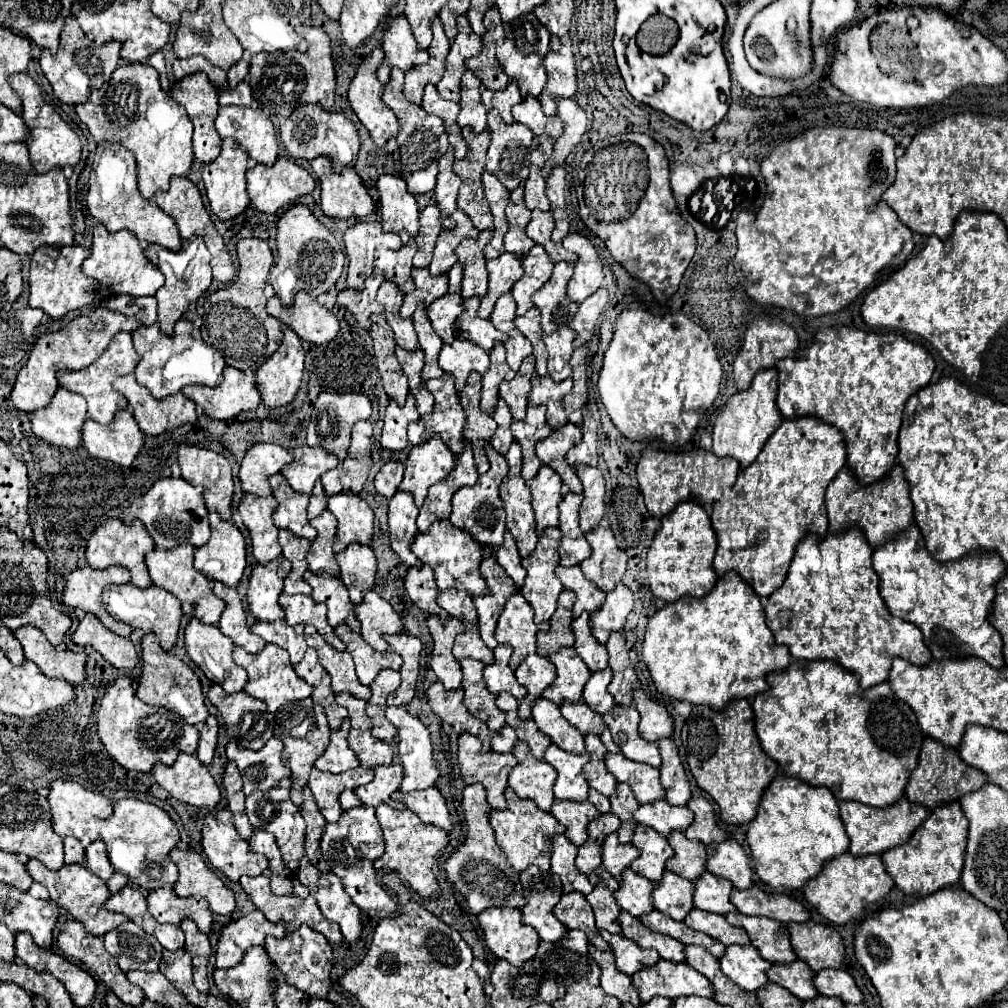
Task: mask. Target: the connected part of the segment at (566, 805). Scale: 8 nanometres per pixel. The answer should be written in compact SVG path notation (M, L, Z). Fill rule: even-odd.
M554 801L552 805L552 815L566 827L564 835L578 847L586 841L588 821L592 821L592 817L598 817L598 813L600 811L590 801Z

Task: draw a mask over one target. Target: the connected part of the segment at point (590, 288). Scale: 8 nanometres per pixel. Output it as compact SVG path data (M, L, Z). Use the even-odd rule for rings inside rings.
M578 233L568 235L562 241L562 245L566 251L572 251L578 255L578 261L574 265L574 275L568 283L566 295L574 303L582 303L586 297L590 297L596 289L602 287L602 281L604 281L602 261L600 261L594 245Z

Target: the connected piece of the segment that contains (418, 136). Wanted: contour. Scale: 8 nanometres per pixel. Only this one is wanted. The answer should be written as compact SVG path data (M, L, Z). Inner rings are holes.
M392 69L392 77L390 77L390 83L384 87L382 101L396 113L400 121L400 133L398 133L400 147L394 151L394 167L396 167L396 173L408 183L408 191L412 195L422 195L434 189L436 175L438 175L438 161L450 145L448 145L448 135L444 133L444 123L440 121L440 117L430 115L420 105L406 101L402 93L402 85L404 85L404 73L400 69Z

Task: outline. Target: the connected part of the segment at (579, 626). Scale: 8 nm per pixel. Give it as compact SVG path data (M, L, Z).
M582 613L578 619L572 621L572 629L576 635L574 649L582 657L582 661L588 665L590 671L602 671L608 667L608 653L602 643L596 641L596 637L590 631L590 615Z

